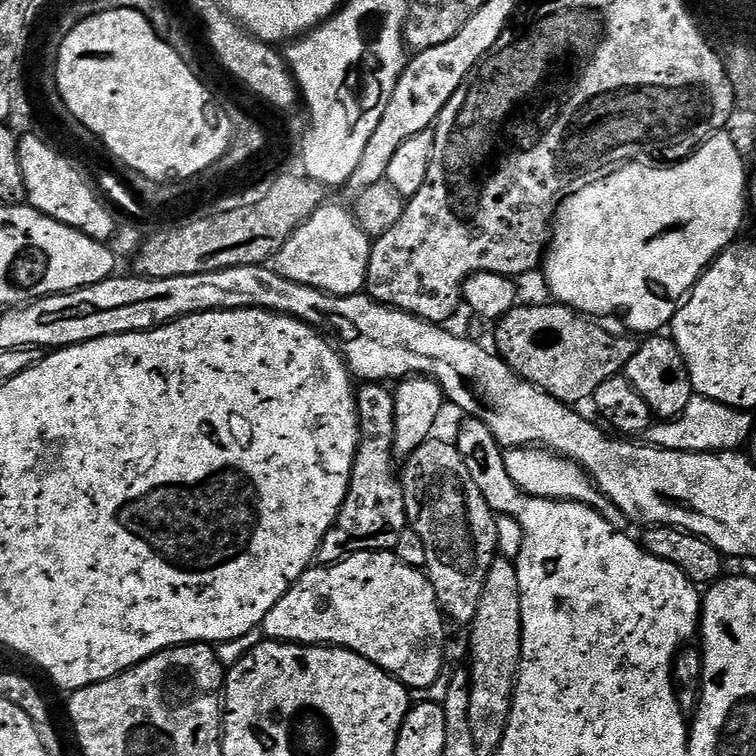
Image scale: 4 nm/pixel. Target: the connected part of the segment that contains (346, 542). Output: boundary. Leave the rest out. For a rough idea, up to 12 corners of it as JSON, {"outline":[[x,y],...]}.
{"outline":[[356,392],[360,441],[320,566],[390,552],[409,527],[394,395]]}

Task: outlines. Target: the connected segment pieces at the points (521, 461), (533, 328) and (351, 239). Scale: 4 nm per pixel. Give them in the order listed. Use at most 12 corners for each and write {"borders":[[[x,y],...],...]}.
{"borders":[[[539,446],[505,451],[529,496],[588,504],[610,526],[628,516],[573,460]],[[565,304],[511,308],[495,351],[569,406],[641,341]],[[325,202],[274,267],[335,296],[365,291],[373,241]]]}

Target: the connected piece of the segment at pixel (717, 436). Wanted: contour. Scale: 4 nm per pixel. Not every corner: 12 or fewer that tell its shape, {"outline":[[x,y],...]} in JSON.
{"outline":[[693,394],[673,420],[653,423],[653,448],[679,452],[743,449],[752,420]]}

